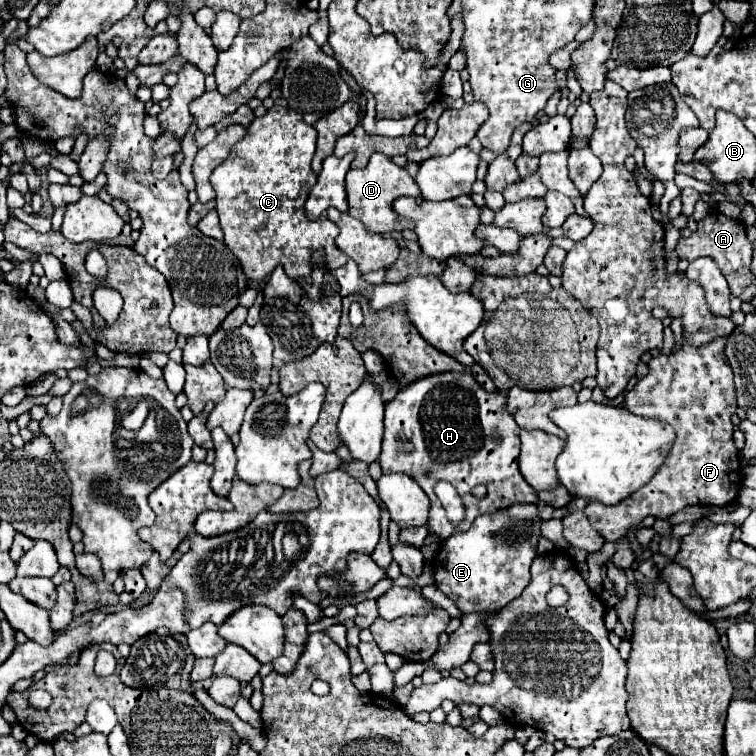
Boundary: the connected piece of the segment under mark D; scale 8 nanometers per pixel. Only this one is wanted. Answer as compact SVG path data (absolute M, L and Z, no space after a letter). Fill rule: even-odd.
M373 153L367 167L363 169L351 169L347 173L347 197L349 197L349 215L359 219L365 229L373 233L383 231L395 231L399 229L397 213L391 209L393 201L401 195L411 195L417 201L421 201L421 193L413 177L407 173L407 169L395 165L385 153Z

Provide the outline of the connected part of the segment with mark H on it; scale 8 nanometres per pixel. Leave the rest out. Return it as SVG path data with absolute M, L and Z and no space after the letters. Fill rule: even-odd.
M449 371L449 373L429 375L399 391L395 399L385 405L385 437L383 437L383 451L379 455L379 463L383 467L383 473L407 473L421 485L421 489L431 499L429 521L427 521L429 531L443 541L455 531L467 531L473 519L481 513L493 513L513 503L537 503L535 489L523 479L517 467L519 431L521 429L517 427L517 423L513 423L513 417L505 409L505 395L497 391L487 393L485 389L479 387L479 383L473 379L471 373ZM441 479L449 481L457 489L465 505L465 519L459 525L453 525L447 519L445 509L441 507L439 499L433 495L433 485ZM479 483L487 487L487 495L481 499L471 493L471 489Z

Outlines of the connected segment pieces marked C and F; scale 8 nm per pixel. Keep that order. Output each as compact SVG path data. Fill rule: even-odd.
M273 107L247 127L247 135L231 149L225 163L215 167L211 173L209 181L217 193L215 201L217 201L221 229L225 233L225 245L241 261L241 267L251 281L263 281L277 265L285 267L285 273L291 279L297 277L311 279L311 253L315 251L315 247L323 247L325 265L329 269L337 269L347 263L343 251L335 247L335 237L339 235L339 227L327 217L309 221L303 211L303 203L317 179L317 175L311 169L315 141L317 141L315 127L307 125L303 117L297 115L297 111Z
M715 339L713 343L693 347L683 341L681 349L671 355L657 355L649 361L649 373L637 381L637 385L627 391L623 407L635 415L649 417L649 419L661 419L675 427L675 441L673 447L665 459L665 463L657 469L653 479L637 489L631 497L627 497L623 503L605 507L601 503L589 503L585 507L585 515L589 517L591 525L607 539L617 541L625 537L627 529L631 525L641 523L647 515L669 519L673 513L681 511L687 505L717 505L727 507L737 501L743 473L741 473L741 459L739 451L733 443L733 423L731 415L735 413L737 401L735 401L735 387L733 387L733 371L729 361L725 359L725 339Z

